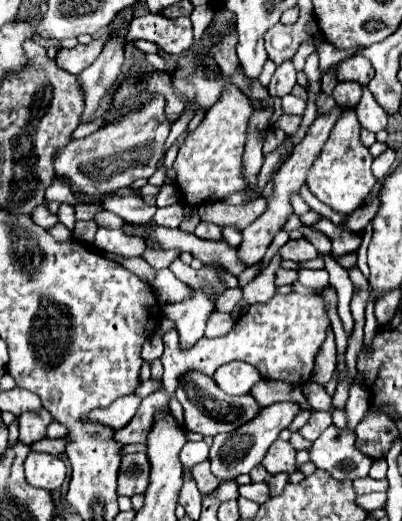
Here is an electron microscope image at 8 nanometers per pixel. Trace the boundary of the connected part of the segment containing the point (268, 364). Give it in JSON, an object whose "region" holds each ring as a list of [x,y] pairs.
{"region":[[[292,292],[288,296],[276,294],[266,304],[252,304],[248,314],[238,318],[226,336],[200,338],[200,342],[192,346],[192,350],[180,350],[178,342],[174,342],[174,330],[168,332],[164,336],[164,354],[160,358],[164,364],[164,378],[162,378],[164,388],[144,398],[132,422],[128,422],[128,426],[120,430],[114,430],[112,438],[116,438],[116,442],[120,442],[122,446],[146,442],[146,436],[154,424],[154,414],[168,406],[170,396],[178,386],[178,378],[188,370],[200,370],[212,376],[220,364],[228,364],[230,360],[244,360],[252,364],[266,380],[282,380],[292,386],[300,386],[308,382],[314,370],[316,354],[326,340],[328,328],[330,328],[330,318],[324,306],[324,298],[316,293]]]}

